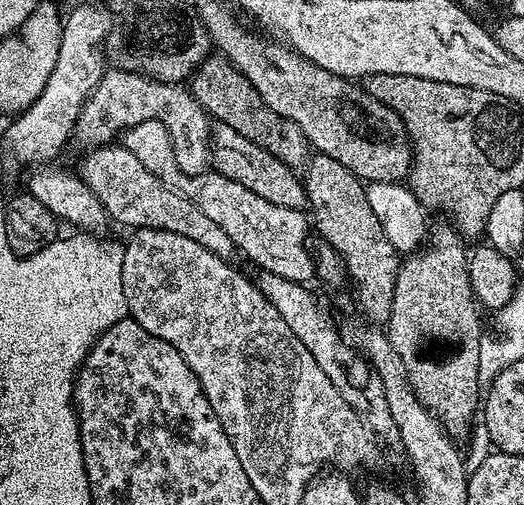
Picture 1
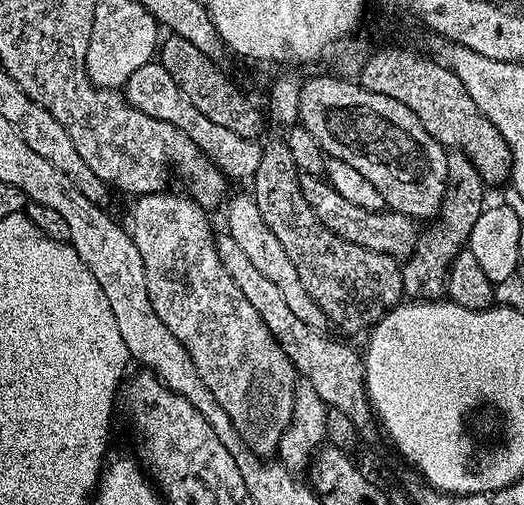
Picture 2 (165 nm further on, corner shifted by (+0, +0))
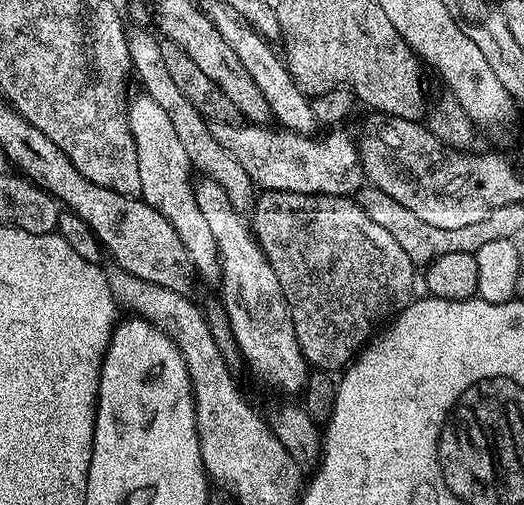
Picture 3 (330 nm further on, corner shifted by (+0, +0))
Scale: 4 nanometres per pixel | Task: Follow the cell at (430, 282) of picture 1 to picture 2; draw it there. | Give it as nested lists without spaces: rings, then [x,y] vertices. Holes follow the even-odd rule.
[[[459,150],[448,152],[446,158],[448,185],[444,195],[444,204],[438,215],[431,221],[432,228],[423,229],[422,235],[416,241],[412,255],[403,261],[401,280],[404,287],[403,295],[418,300],[438,300],[445,295],[448,286],[448,267],[460,252],[465,251],[474,224],[478,221],[486,207],[484,179],[478,174],[474,162]]]

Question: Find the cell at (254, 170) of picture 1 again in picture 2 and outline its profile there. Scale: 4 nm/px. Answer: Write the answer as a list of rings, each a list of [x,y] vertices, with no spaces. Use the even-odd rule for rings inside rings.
[[[301,175],[300,186],[306,202],[321,220],[322,226],[329,228],[338,238],[364,247],[368,251],[380,251],[395,258],[407,258],[412,255],[418,239],[418,224],[413,217],[403,216],[401,212],[391,210],[375,212],[364,210],[362,206],[354,206],[354,202],[342,198],[342,194],[338,194],[338,190],[334,190],[334,186],[320,176]]]

